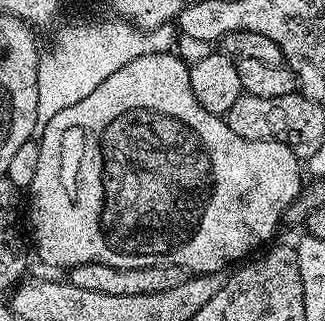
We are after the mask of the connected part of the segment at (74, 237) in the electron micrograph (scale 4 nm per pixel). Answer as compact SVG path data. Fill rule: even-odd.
M157 51L154 55L135 57L135 61L123 65L119 73L111 73L111 77L107 77L107 81L103 81L99 89L87 93L83 101L55 113L55 117L51 117L51 121L47 121L40 128L39 165L35 169L35 181L31 181L27 189L30 207L30 211L29 207L27 211L27 227L31 232L31 243L35 248L36 258L38 255L42 264L55 265L62 269L84 263L106 263L123 269L147 265L179 265L186 273L212 275L224 272L224 267L228 263L236 264L252 256L252 251L256 247L264 248L264 243L276 233L281 219L283 223L289 206L296 201L297 194L302 189L302 164L297 155L291 153L291 149L279 141L247 141L239 137L239 133L231 133L222 116L213 115L207 109L203 109L203 105L199 105L191 89L189 68L190 64L183 62L180 55L169 51Z

